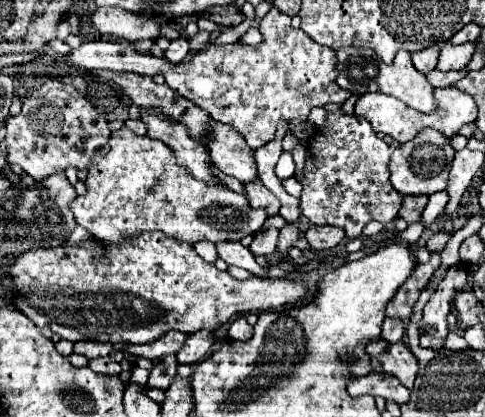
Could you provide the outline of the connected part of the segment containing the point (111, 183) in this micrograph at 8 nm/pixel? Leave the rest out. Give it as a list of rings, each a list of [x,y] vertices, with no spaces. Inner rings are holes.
[[[122,127],[110,135],[110,151],[96,163],[88,167],[86,177],[86,195],[78,195],[72,203],[72,213],[76,221],[88,229],[98,241],[104,243],[122,243],[122,239],[132,239],[142,231],[162,231],[180,243],[196,243],[196,241],[240,241],[246,235],[252,235],[266,221],[266,213],[262,209],[250,209],[250,203],[244,195],[234,193],[224,187],[216,187],[212,183],[196,181],[188,171],[176,165],[174,151],[156,139],[138,137],[128,127]]]

